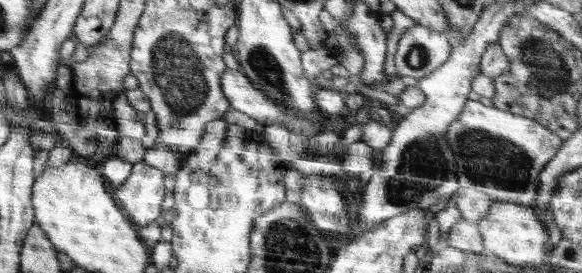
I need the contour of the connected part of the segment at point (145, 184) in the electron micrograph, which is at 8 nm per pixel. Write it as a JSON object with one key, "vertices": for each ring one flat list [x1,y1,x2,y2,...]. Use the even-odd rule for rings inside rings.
{"vertices":[[141,161,132,164,129,178,117,189,117,201,129,213,136,228,156,221,162,212,162,203,167,195,164,189,164,174]]}

